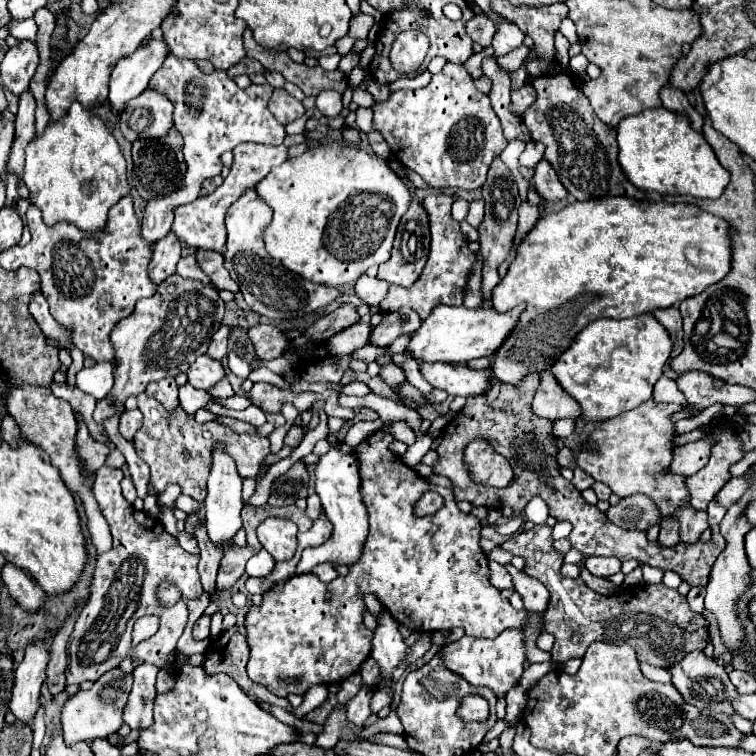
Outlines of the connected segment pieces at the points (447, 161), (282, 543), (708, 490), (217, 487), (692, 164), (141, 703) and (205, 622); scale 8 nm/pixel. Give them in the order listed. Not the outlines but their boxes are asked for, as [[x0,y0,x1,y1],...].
[[374,63,508,191],[258,517,296,561],[686,429,742,509],[204,443,244,547],[618,107,730,199],[122,663,158,731],[194,615,210,639]]

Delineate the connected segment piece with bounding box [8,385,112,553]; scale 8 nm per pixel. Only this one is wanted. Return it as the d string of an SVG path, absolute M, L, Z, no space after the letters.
M24 385L24 387L16 387L12 389L10 397L8 397L8 413L16 419L18 427L22 429L24 437L34 443L36 447L40 447L42 451L46 451L50 455L50 461L60 469L60 475L66 483L66 487L76 493L86 509L88 515L88 529L90 529L90 537L92 543L96 545L98 553L104 553L112 547L112 535L108 529L106 519L102 517L98 503L92 495L92 483L94 483L94 475L84 477L82 475L82 461L76 453L76 431L78 431L78 421L76 415L70 407L68 401L56 398L48 387L32 387L32 385Z

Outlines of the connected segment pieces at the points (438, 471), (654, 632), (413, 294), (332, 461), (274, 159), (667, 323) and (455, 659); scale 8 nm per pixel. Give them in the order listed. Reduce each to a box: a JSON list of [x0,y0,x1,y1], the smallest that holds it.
[[432,375,726,585],[502,525,708,667],[382,195,476,317],[296,457,368,573],[172,143,288,251],[652,307,682,355],[436,629,526,699]]

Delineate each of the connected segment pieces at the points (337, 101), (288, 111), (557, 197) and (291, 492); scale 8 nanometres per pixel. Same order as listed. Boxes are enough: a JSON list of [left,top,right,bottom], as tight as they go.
[[316,91,342,117],[268,89,304,123],[532,159,568,201],[268,461,308,505]]

